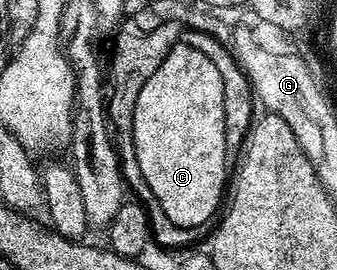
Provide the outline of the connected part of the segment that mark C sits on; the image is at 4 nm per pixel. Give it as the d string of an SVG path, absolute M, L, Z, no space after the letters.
M177 43L141 87L133 110L133 146L137 166L141 166L149 190L153 190L153 198L157 198L169 222L182 228L202 229L203 223L220 211L229 184L229 162L225 158L225 86L221 86L221 70L201 50Z

